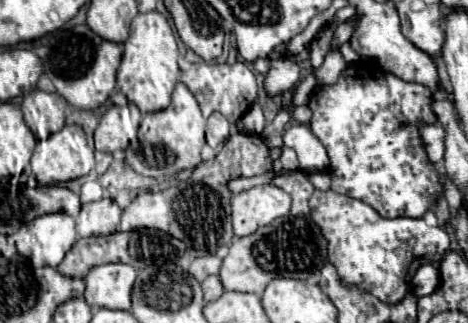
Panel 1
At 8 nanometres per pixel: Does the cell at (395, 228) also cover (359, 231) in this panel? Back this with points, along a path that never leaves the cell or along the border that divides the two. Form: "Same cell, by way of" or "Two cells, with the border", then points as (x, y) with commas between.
Same cell, by way of (377, 230)

